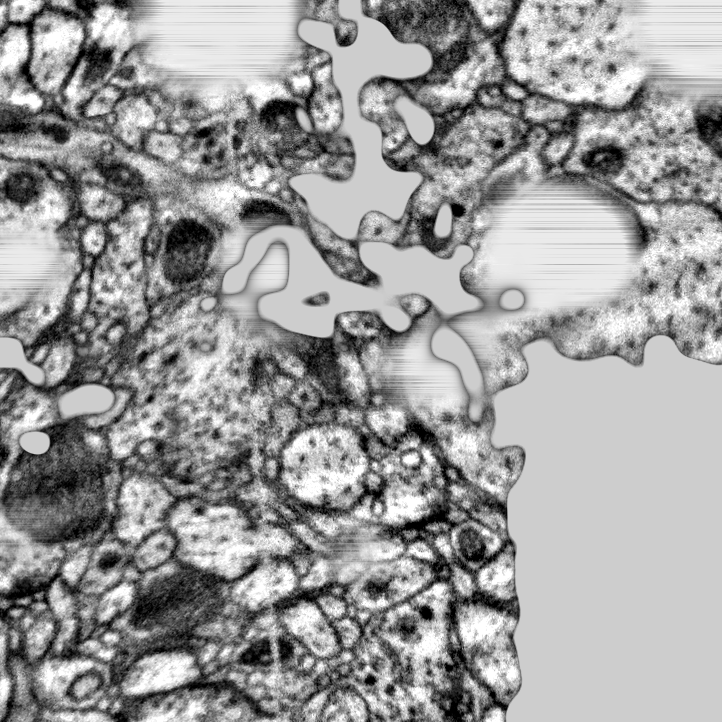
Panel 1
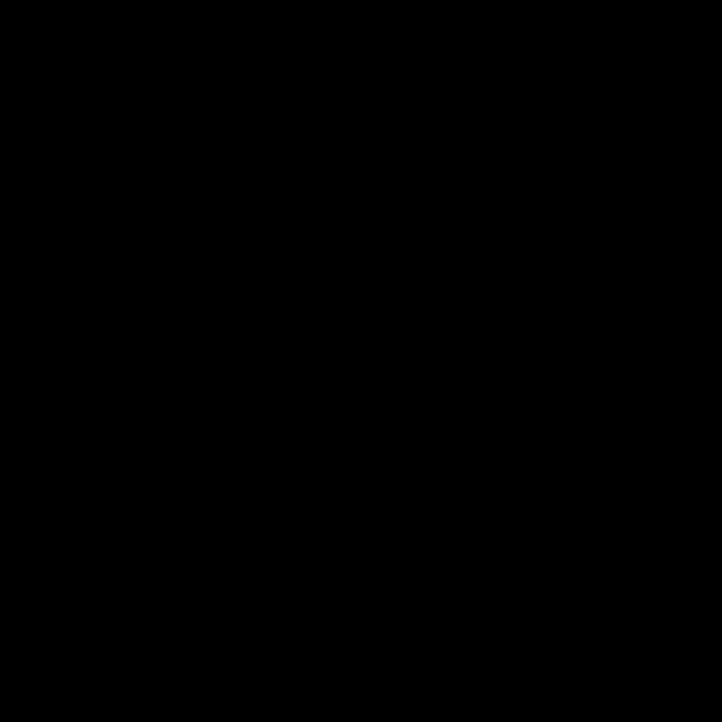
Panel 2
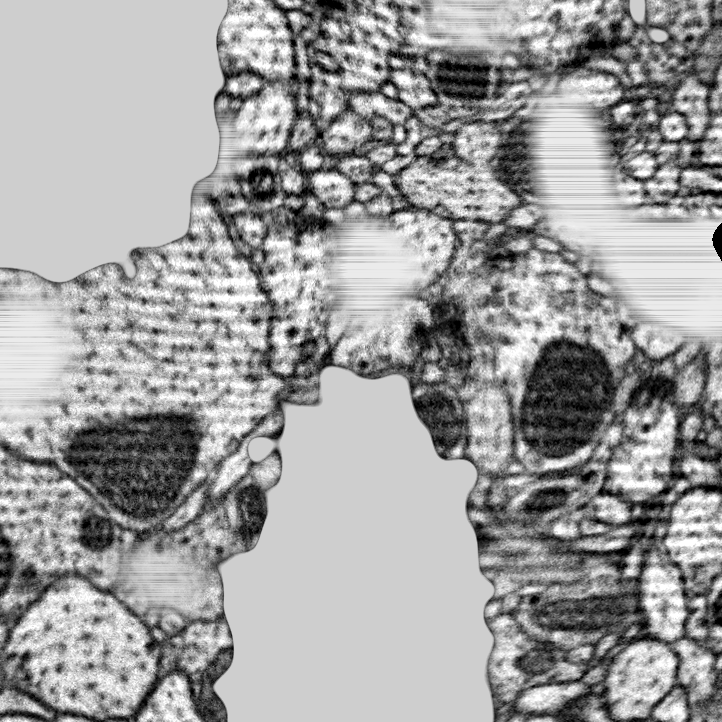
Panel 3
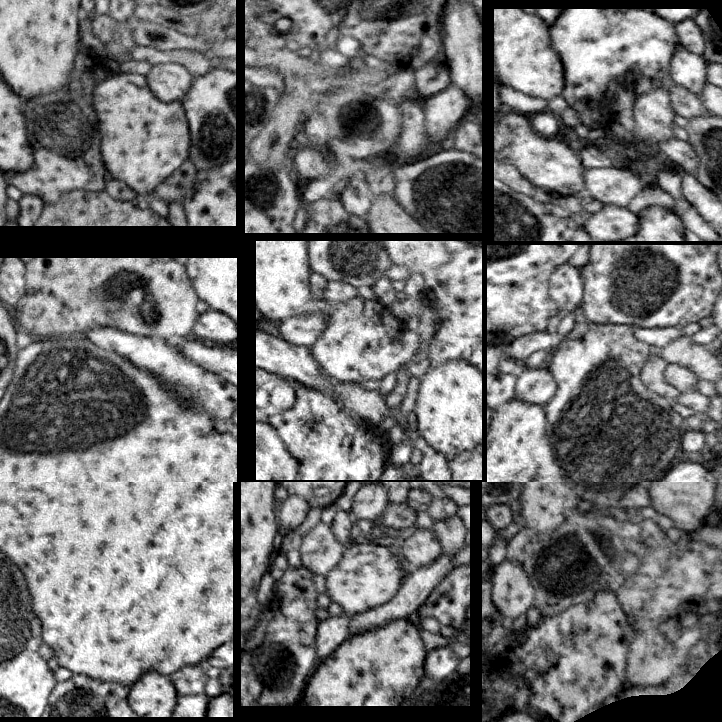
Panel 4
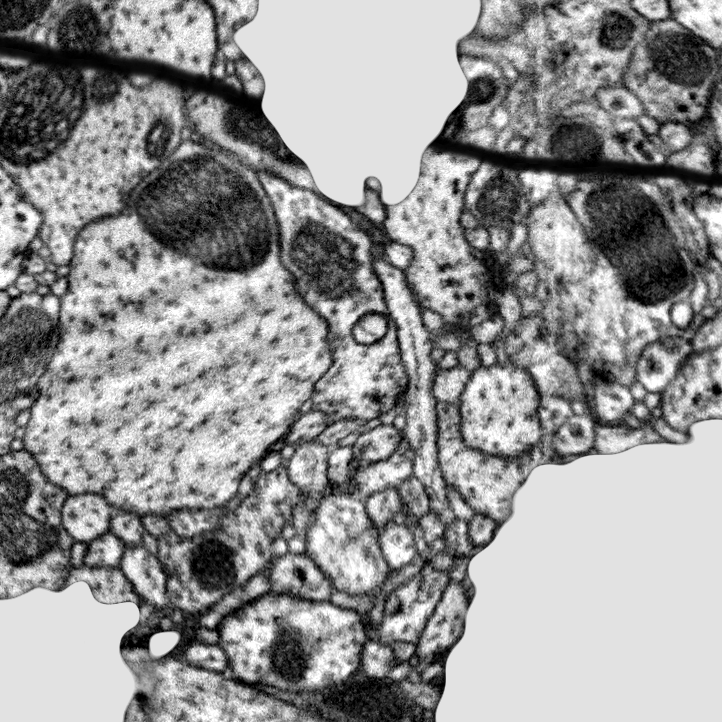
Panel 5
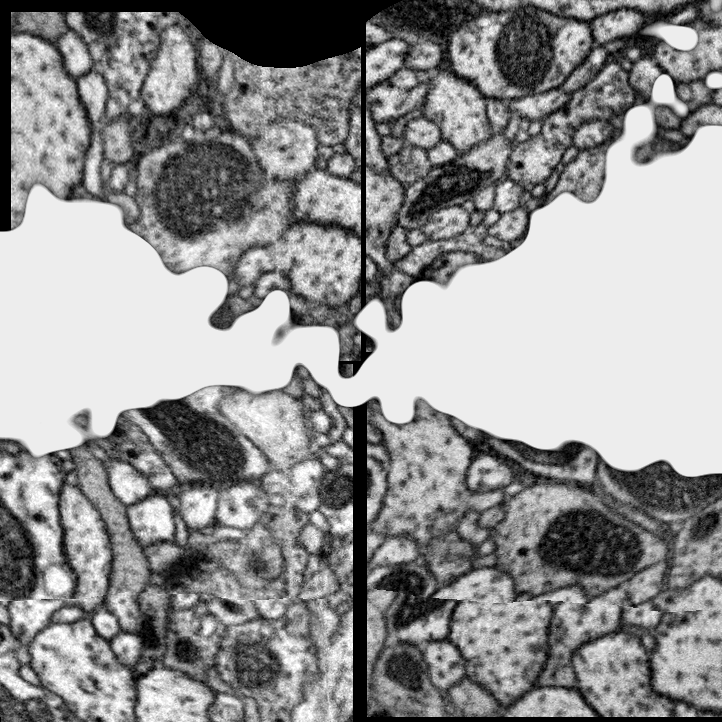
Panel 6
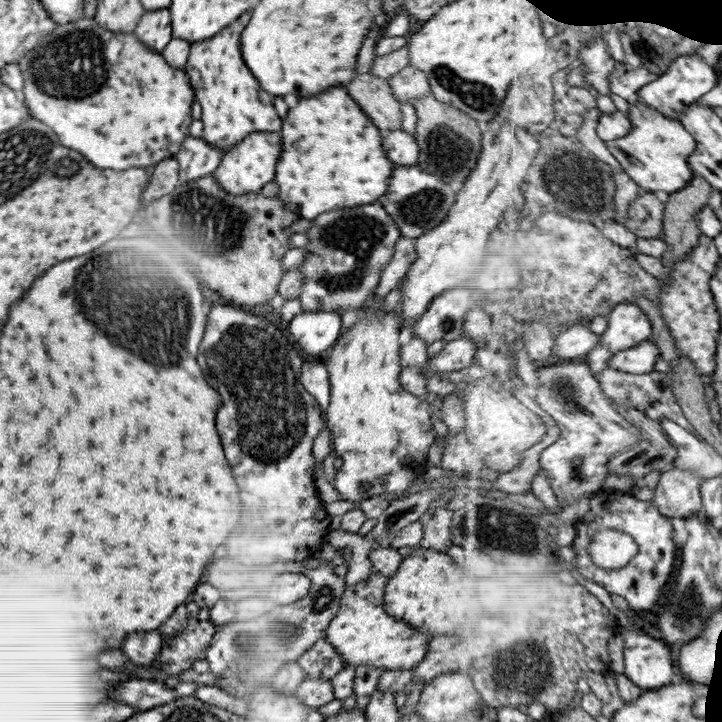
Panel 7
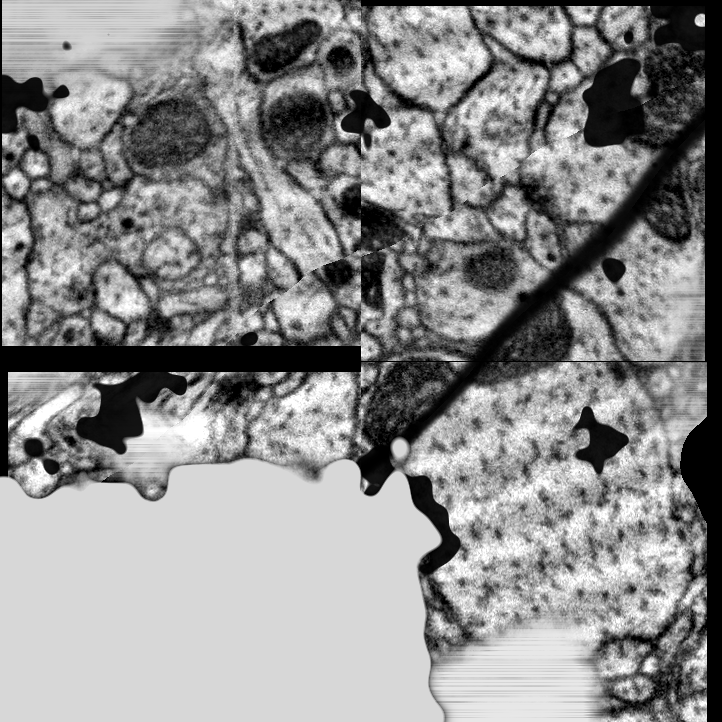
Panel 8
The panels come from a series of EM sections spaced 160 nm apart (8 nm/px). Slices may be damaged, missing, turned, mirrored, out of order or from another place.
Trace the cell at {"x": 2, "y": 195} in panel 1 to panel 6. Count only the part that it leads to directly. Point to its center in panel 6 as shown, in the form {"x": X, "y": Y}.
{"x": 85, "y": 547}

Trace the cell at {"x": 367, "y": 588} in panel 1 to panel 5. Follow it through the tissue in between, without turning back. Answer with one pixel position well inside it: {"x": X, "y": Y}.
{"x": 396, "y": 545}

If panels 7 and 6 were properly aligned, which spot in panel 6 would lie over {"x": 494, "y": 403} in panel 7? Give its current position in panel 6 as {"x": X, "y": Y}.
{"x": 270, "y": 428}

